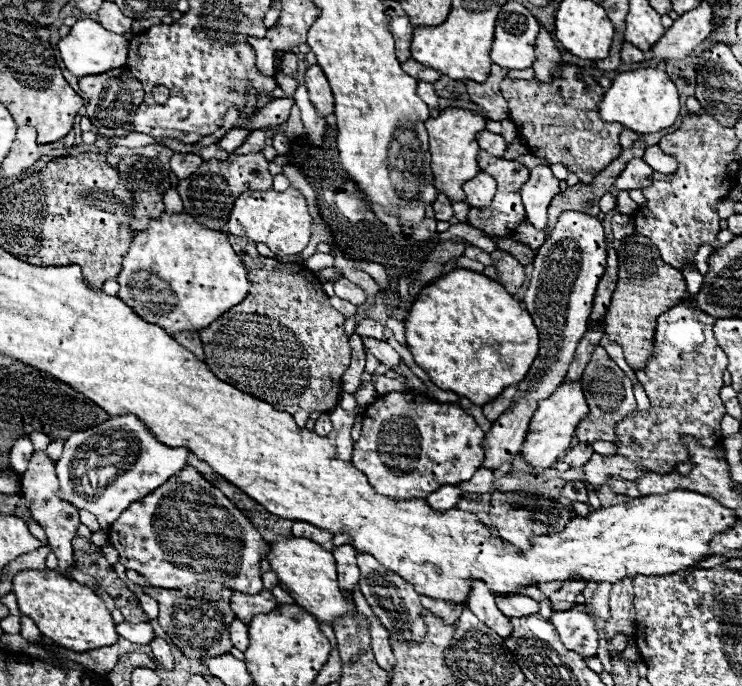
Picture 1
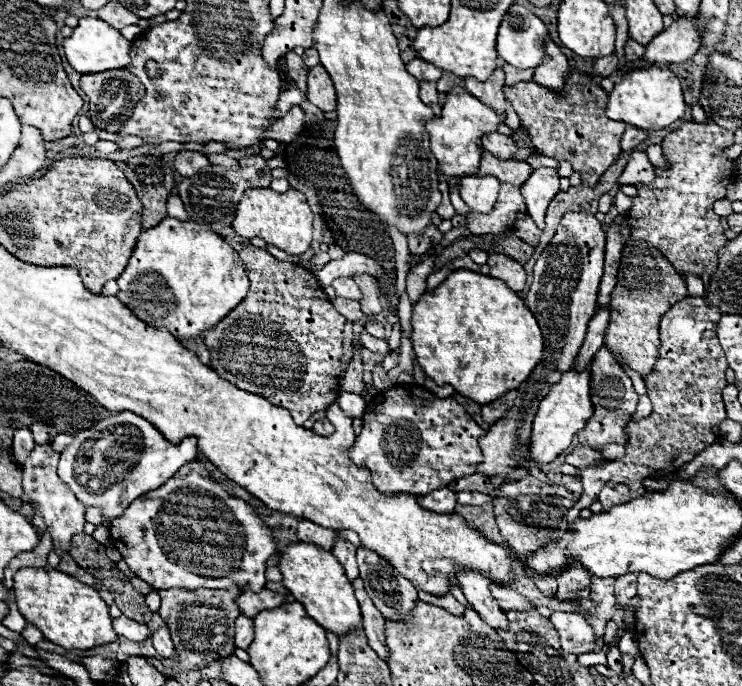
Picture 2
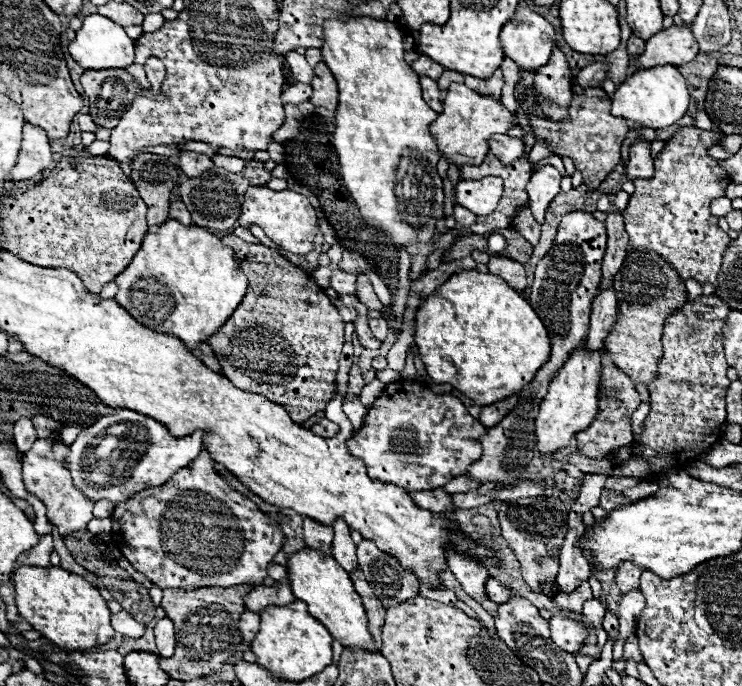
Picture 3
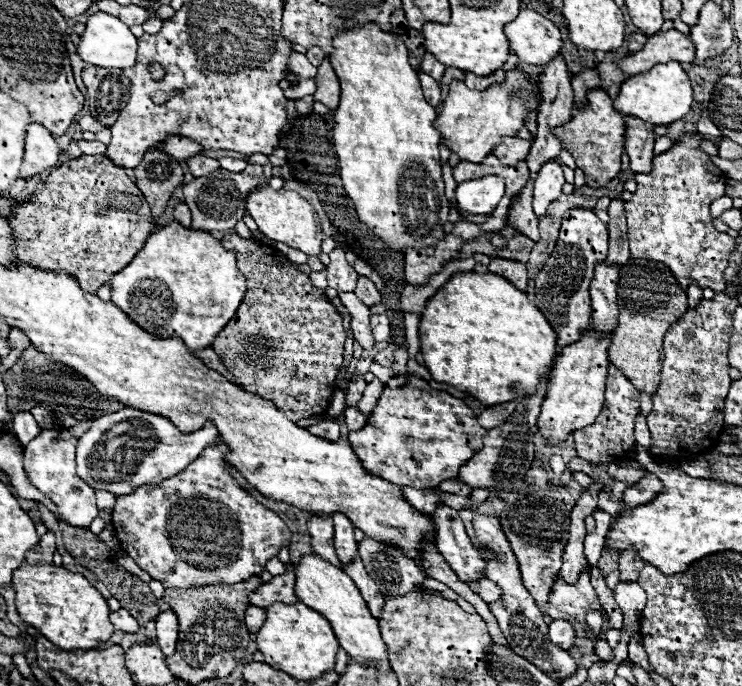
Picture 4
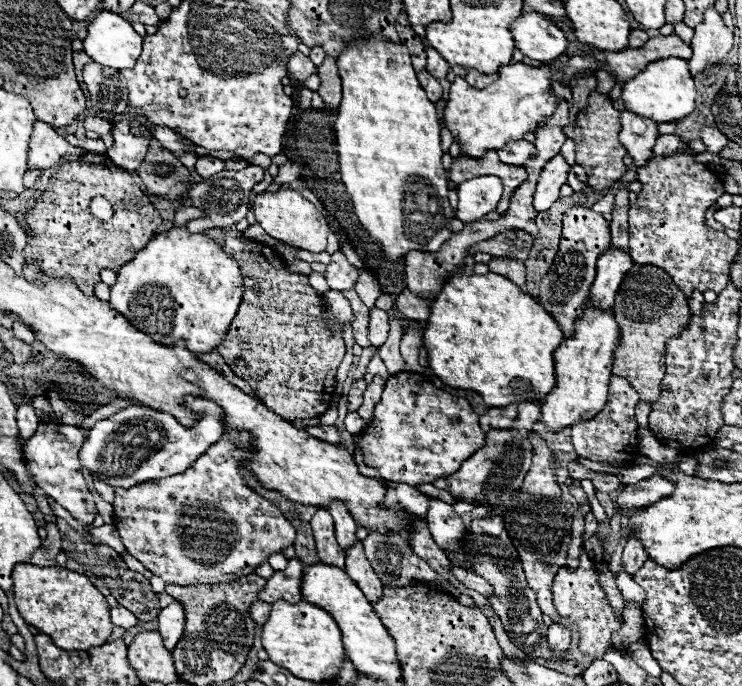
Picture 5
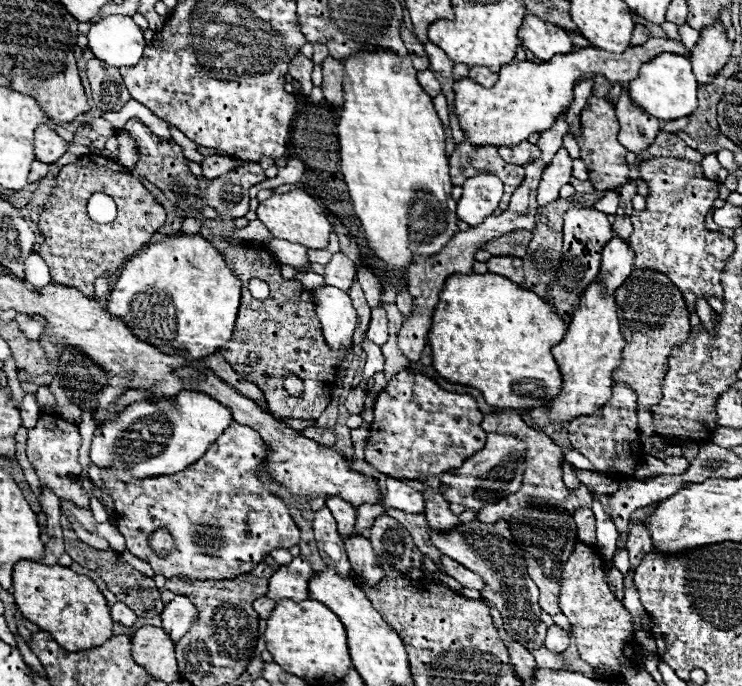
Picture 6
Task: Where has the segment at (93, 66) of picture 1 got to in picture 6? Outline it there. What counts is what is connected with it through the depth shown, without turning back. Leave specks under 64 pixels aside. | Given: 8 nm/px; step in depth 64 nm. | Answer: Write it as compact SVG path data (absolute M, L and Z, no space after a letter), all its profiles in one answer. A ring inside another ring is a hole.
M112 14L92 24L88 48L110 66L134 66L144 52L144 30L132 16Z

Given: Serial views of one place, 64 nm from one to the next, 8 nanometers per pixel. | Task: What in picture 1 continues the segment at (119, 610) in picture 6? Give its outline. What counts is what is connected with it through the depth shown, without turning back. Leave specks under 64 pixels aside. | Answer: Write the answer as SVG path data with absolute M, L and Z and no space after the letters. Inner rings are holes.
M124 620L124 622L116 624L116 632L122 638L126 638L126 640L130 640L134 644L150 644L154 640L154 630L152 630L152 626L148 622L130 624L130 622Z

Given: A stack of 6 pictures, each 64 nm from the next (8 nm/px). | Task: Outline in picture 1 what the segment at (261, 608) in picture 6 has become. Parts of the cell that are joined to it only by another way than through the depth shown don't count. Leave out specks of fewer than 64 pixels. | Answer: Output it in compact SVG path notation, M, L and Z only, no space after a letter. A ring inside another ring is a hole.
M242 620L232 622L232 626L230 626L230 640L232 640L234 648L244 652L248 648L248 644L250 644L250 640L248 640L248 624L244 624Z

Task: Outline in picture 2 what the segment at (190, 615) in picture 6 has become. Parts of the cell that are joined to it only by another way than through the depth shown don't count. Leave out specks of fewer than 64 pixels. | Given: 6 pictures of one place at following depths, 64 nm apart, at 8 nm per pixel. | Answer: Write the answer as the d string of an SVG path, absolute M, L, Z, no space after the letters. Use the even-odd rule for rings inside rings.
M162 624L158 630L154 630L152 642L154 642L154 648L160 654L160 658L172 658L174 656L172 638L170 638L170 630L166 624Z

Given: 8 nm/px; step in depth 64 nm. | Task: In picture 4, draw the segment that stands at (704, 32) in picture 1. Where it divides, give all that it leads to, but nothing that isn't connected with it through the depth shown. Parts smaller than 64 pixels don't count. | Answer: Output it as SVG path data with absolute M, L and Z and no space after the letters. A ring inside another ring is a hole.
M668 30L664 34L658 32L658 34L650 36L640 52L626 54L624 58L618 58L616 64L620 66L620 70L626 76L634 76L634 74L646 72L648 68L652 68L656 64L664 64L670 60L676 60L682 64L694 60L692 40L676 30Z

